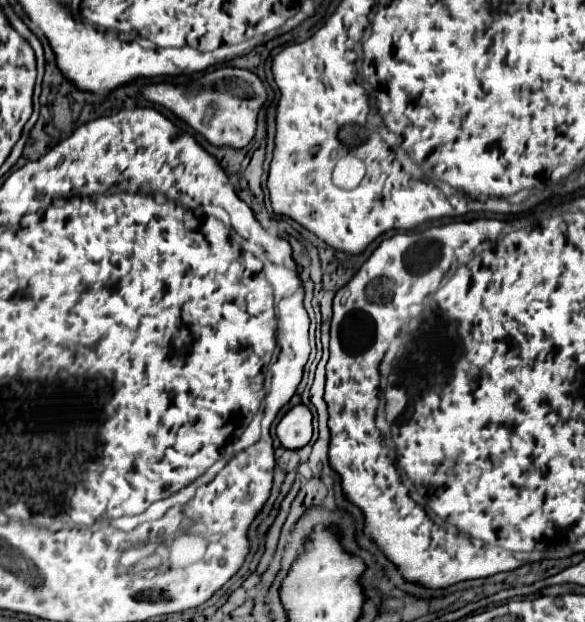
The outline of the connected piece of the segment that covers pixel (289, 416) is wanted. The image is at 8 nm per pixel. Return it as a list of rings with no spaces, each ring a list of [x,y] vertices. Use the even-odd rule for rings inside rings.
[[[304,404],[294,406],[278,422],[276,432],[278,432],[280,444],[288,450],[298,450],[306,446],[312,438],[312,412]]]

